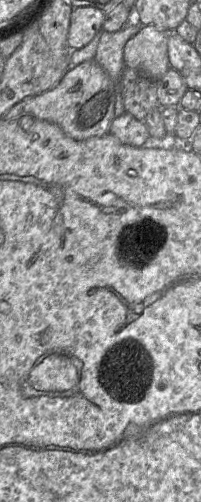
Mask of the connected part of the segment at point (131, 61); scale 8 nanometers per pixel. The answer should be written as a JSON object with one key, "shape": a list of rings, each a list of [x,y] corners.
{"shape":[[[142,26],[124,46],[125,66],[148,79],[159,81],[171,68],[168,56],[170,32],[154,26]]]}

